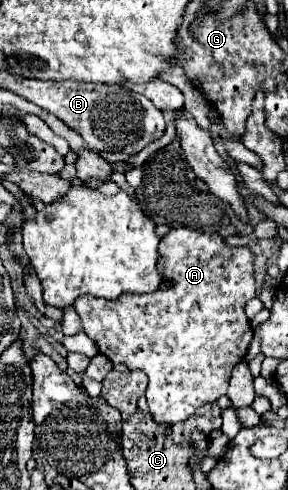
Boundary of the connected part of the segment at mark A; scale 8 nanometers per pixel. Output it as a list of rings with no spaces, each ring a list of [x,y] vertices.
[[[170,229],[160,241],[158,271],[168,283],[152,293],[124,293],[116,299],[98,299],[92,295],[78,297],[72,307],[80,315],[84,333],[98,345],[114,365],[140,369],[148,375],[146,399],[150,415],[158,425],[174,425],[188,419],[206,403],[226,395],[230,373],[246,355],[254,337],[252,325],[244,313],[246,301],[256,295],[254,287],[254,253],[248,247],[230,247],[220,235],[180,235],[186,229]]]

